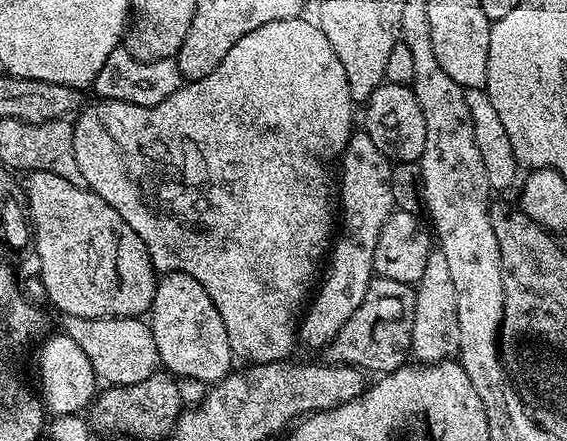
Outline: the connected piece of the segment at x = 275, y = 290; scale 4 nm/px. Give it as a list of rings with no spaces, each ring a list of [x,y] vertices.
[[[302,16],[292,18],[291,20],[275,20],[271,24],[263,24],[263,28],[255,28],[255,32],[247,32],[247,36],[243,36],[243,40],[239,40],[239,44],[235,44],[235,48],[231,48],[231,52],[227,52],[227,56],[223,56],[223,60],[217,65],[215,72],[211,72],[205,78],[199,79],[198,82],[182,84],[174,94],[167,96],[167,100],[163,100],[159,104],[140,106],[139,104],[127,104],[123,100],[102,98],[100,100],[93,100],[90,106],[88,103],[71,122],[73,127],[73,143],[75,144],[75,161],[79,163],[79,172],[83,172],[85,186],[88,189],[94,190],[103,200],[107,200],[107,204],[111,204],[111,208],[115,208],[115,212],[119,212],[119,216],[123,216],[123,220],[127,220],[127,224],[131,224],[131,228],[135,228],[135,236],[139,236],[139,240],[143,240],[143,244],[153,261],[154,270],[161,274],[183,272],[187,276],[195,276],[195,280],[199,280],[199,284],[203,284],[203,288],[207,288],[207,296],[211,296],[215,308],[219,308],[219,316],[223,316],[223,328],[227,328],[227,340],[229,341],[229,347],[234,359],[241,361],[242,358],[242,363],[254,366],[262,366],[268,362],[280,362],[288,359],[292,355],[289,353],[292,352],[293,345],[295,347],[298,345],[299,323],[303,317],[303,311],[306,309],[307,299],[310,297],[311,291],[318,281],[319,271],[323,266],[323,259],[330,249],[331,239],[335,234],[335,178],[334,175],[332,178],[329,173],[332,170],[334,173],[335,163],[345,153],[349,138],[355,132],[355,126],[353,126],[355,103],[347,84],[347,72],[343,72],[343,64],[339,64],[339,56],[335,56],[335,48],[331,48],[331,40],[327,40],[327,36],[323,36],[320,25],[316,21],[308,22],[307,18]]]

